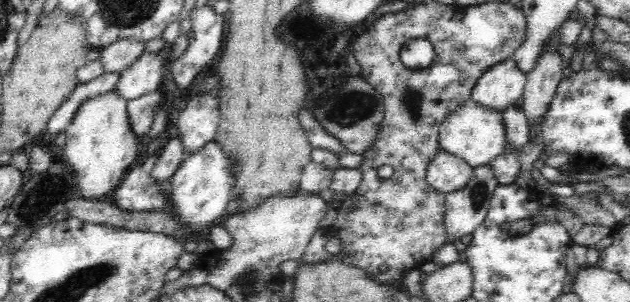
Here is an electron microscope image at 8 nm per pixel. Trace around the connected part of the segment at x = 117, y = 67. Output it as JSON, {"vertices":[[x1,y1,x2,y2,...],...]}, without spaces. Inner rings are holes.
{"vertices":[[131,39,119,40,116,44,108,45,100,55,103,73,120,73,127,69,136,59,144,53,146,44,131,41]]}

